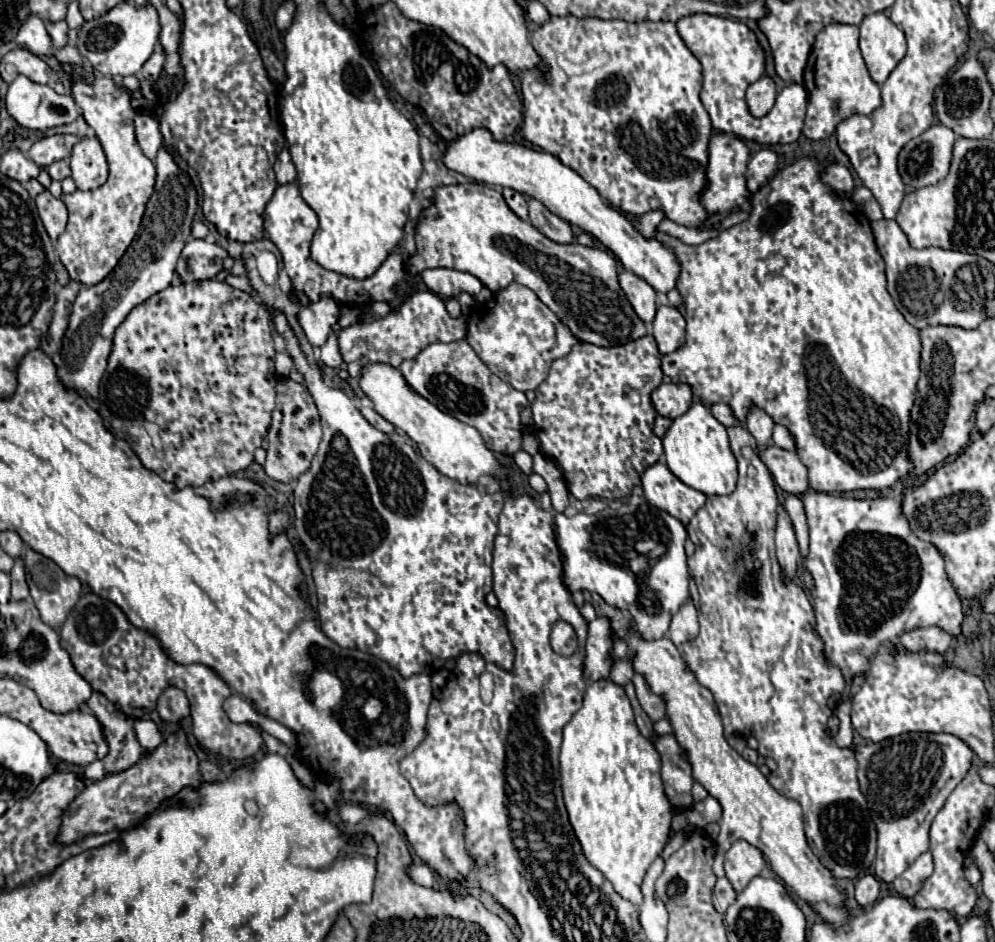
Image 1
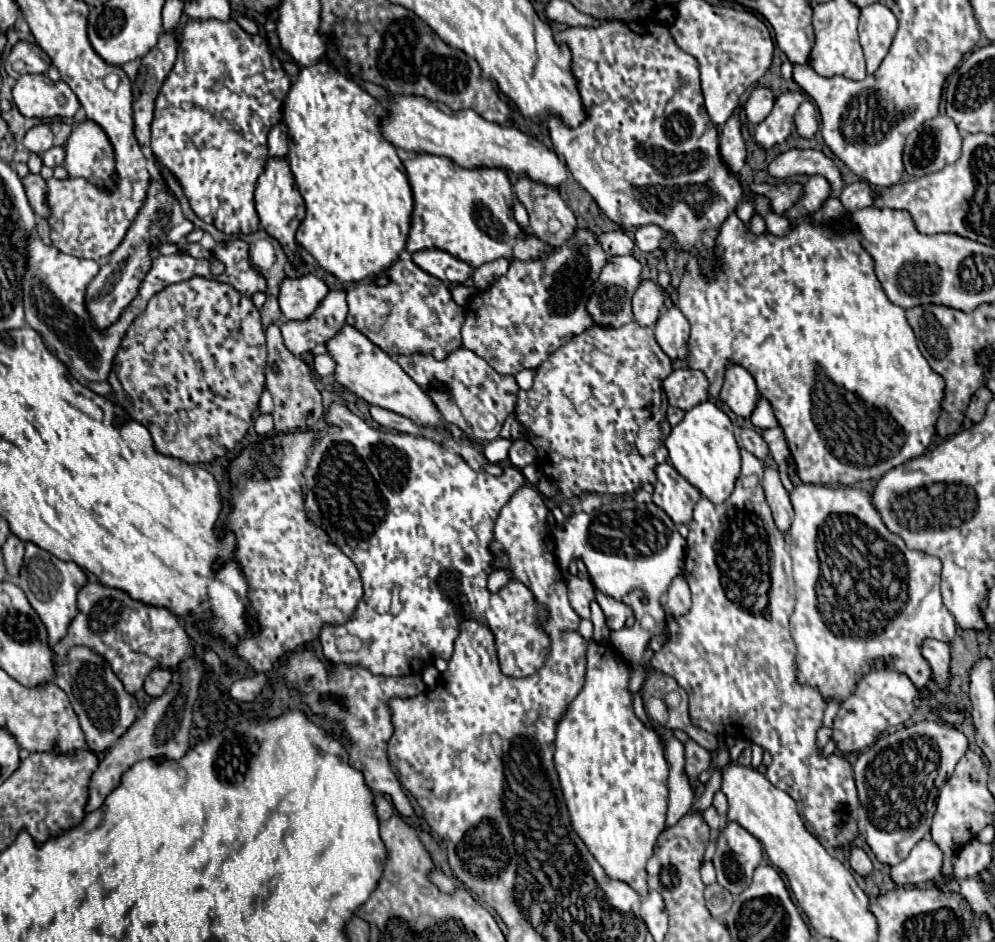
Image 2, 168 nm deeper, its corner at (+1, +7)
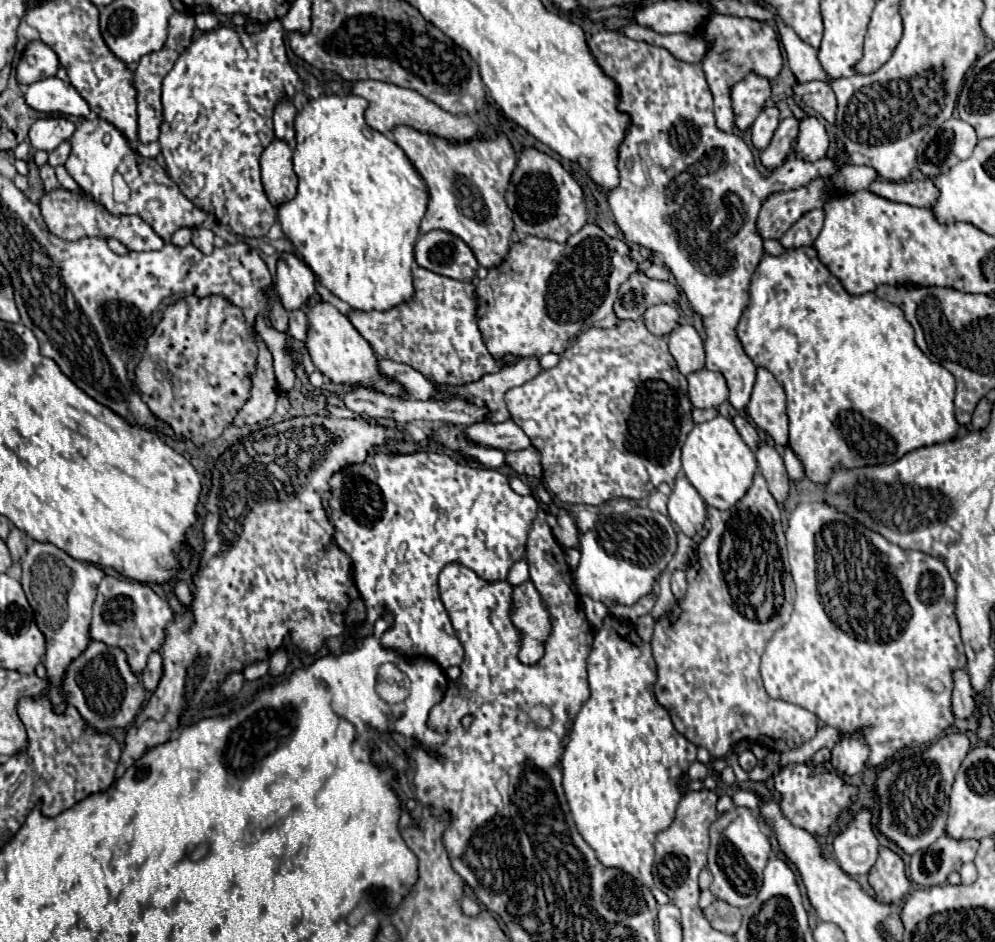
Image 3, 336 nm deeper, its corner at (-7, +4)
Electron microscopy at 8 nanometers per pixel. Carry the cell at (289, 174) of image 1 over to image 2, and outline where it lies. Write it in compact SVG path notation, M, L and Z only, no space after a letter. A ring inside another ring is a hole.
M280 121L268 133L268 151L272 157L286 157L288 155L288 129Z

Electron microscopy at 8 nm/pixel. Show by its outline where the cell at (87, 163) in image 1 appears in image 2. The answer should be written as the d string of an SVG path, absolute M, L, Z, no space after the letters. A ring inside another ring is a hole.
M82 121L82 123L74 125L64 149L66 149L64 167L66 167L70 177L84 177L92 185L106 189L106 191L112 191L116 187L114 149L112 149L112 145L110 145L110 141L108 141L108 137L100 125L96 125L94 121Z

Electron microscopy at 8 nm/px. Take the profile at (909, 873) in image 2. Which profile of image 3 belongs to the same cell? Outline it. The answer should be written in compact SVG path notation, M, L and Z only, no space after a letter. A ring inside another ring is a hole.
M944 834L928 850L918 850L916 854L912 854L912 860L910 860L910 866L908 866L910 868L910 878L920 886L944 884L948 874L960 870L960 866L964 862L972 862L976 852L978 852L978 840L954 840L954 838L948 838Z

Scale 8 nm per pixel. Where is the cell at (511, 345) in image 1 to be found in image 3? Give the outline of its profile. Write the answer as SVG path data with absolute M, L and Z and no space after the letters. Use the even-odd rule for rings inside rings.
M586 224L568 242L552 242L536 236L526 236L514 240L508 258L498 268L490 268L488 276L476 284L478 296L478 328L482 340L494 360L504 360L506 356L520 358L542 358L544 354L562 354L566 344L574 340L588 328L613 328L621 320L612 310L618 286L636 270L636 262L628 256L628 244L610 238L596 224Z

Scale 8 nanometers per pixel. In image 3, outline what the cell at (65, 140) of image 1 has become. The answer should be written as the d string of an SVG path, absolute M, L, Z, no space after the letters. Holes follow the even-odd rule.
M54 116L54 118L42 118L36 120L30 128L30 142L34 150L46 150L52 152L58 148L62 142L70 140L74 134L76 126L64 118L64 116Z

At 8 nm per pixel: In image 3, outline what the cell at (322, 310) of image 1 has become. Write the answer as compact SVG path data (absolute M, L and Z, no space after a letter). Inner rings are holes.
M282 254L276 270L276 294L282 306L292 312L308 306L316 296L316 274L296 254Z

